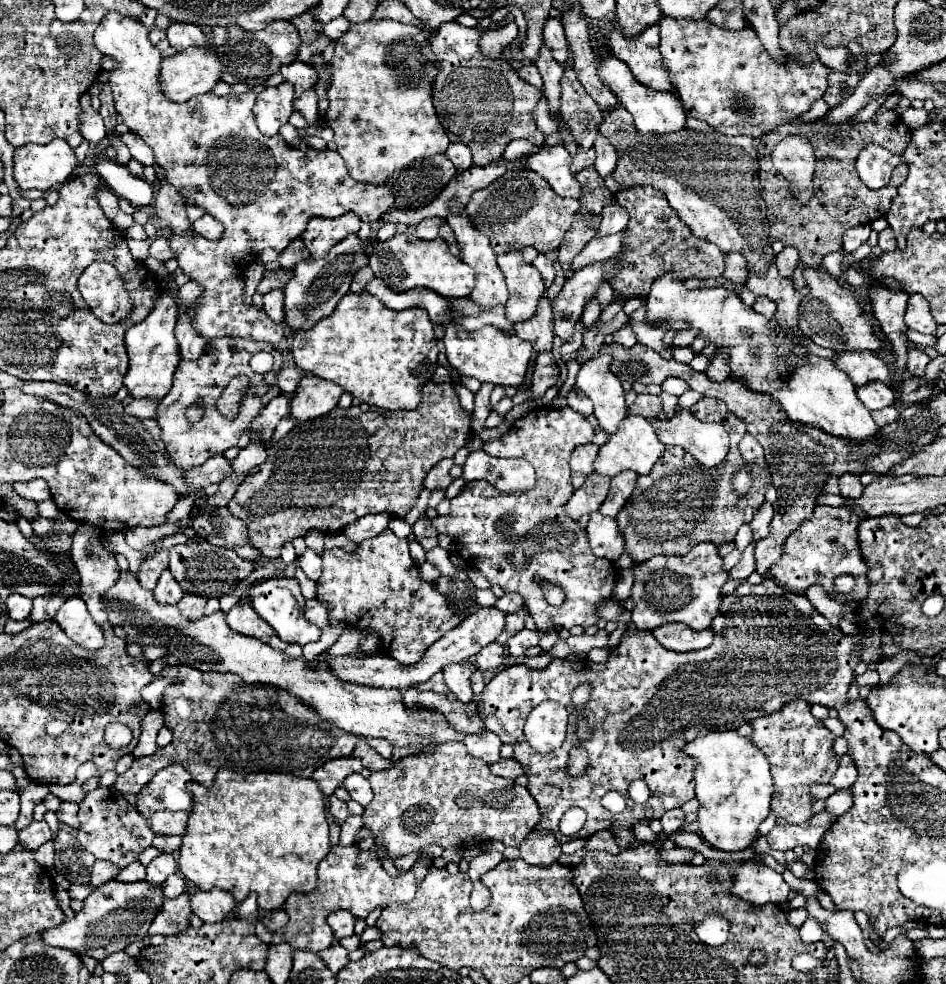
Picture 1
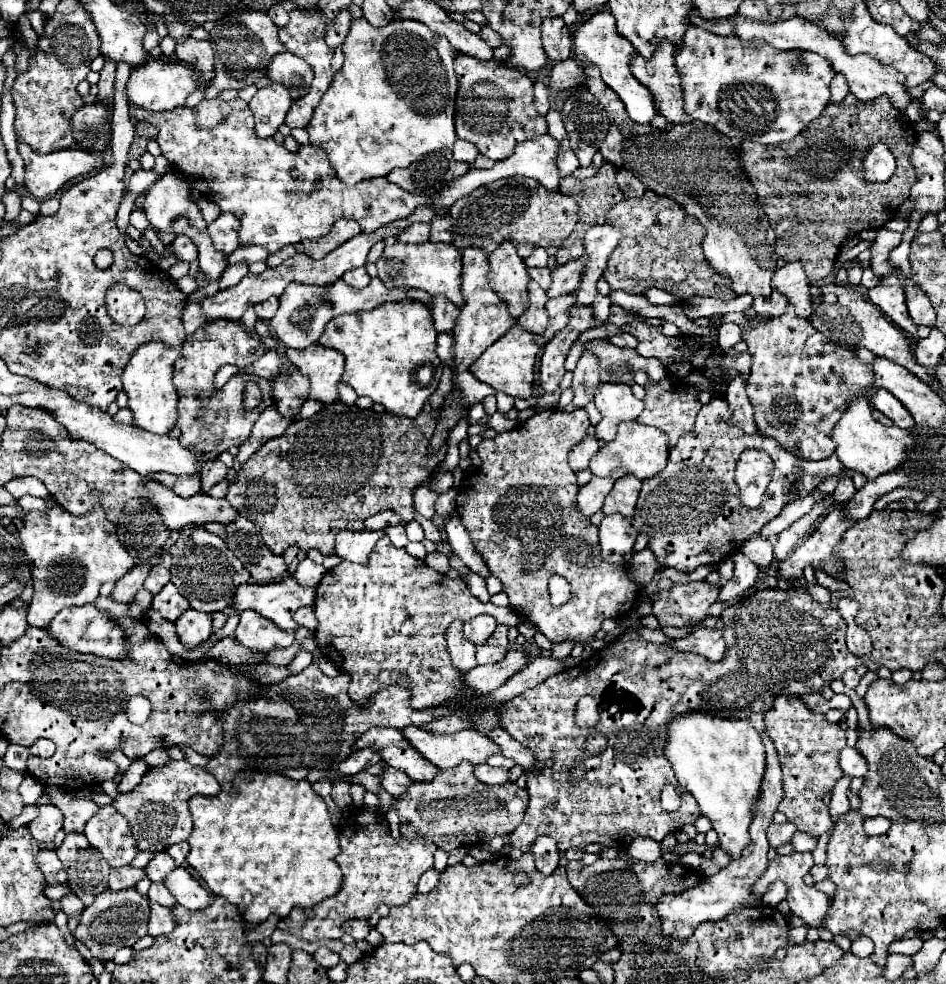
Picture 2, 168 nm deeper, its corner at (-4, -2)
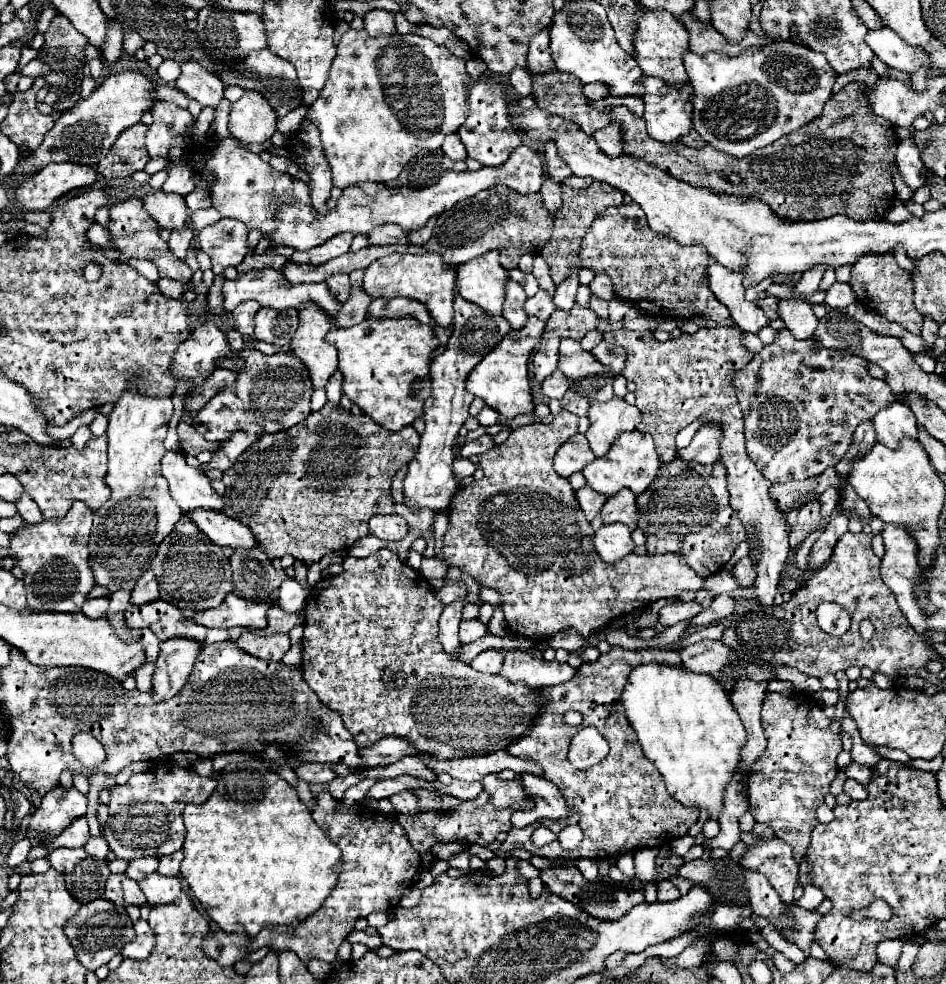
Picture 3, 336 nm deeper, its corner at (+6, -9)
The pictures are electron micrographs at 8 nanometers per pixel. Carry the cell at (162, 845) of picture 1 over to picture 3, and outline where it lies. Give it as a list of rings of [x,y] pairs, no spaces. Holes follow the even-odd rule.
[[[181,850],[173,852],[171,856],[163,856],[157,872],[159,872],[159,874],[163,874],[163,876],[179,876],[181,860],[183,860],[183,852],[181,852]]]

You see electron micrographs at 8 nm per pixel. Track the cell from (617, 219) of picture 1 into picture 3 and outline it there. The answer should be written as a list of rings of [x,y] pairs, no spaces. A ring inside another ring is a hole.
[[[575,266],[573,272],[555,290],[555,304],[557,304],[557,308],[571,310],[573,304],[575,304],[577,288],[579,288],[579,268]]]

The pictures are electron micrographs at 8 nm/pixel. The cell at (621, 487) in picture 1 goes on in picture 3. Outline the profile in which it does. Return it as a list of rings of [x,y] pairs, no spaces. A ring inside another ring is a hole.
[[[627,488],[619,490],[615,496],[607,498],[607,502],[603,504],[599,516],[601,516],[603,524],[621,522],[621,524],[629,526],[629,530],[635,530],[637,528],[635,494],[631,494],[631,490],[627,490]]]

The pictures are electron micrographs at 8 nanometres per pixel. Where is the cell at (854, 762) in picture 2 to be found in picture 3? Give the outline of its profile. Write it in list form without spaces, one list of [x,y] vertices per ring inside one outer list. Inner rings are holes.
[[[851,762],[849,766],[845,766],[845,776],[857,780],[863,786],[867,786],[869,780],[871,780],[871,768],[863,766],[863,764],[857,764],[857,762]]]

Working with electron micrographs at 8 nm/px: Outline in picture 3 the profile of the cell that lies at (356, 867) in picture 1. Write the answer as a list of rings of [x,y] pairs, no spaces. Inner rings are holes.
[[[311,784],[313,794],[317,796],[313,820],[327,834],[327,838],[341,850],[337,886],[317,912],[299,922],[309,934],[295,934],[295,928],[291,926],[275,926],[273,930],[265,928],[251,941],[250,952],[271,946],[279,952],[291,950],[303,962],[309,962],[311,958],[333,962],[337,958],[339,944],[351,932],[357,918],[369,916],[375,910],[383,912],[391,906],[397,906],[401,896],[405,894],[405,888],[411,888],[415,884],[415,876],[421,870],[421,856],[413,850],[405,830],[395,822],[395,818],[385,816],[379,810],[365,804],[349,808],[341,800],[333,800],[327,788],[329,786]],[[355,868],[361,868],[361,874]]]

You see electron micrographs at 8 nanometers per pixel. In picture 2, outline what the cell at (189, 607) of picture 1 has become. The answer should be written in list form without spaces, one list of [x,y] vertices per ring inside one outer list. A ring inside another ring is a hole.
[[[189,609],[189,611],[185,611],[185,615],[181,615],[181,619],[177,619],[175,629],[177,629],[177,637],[179,637],[181,645],[185,649],[195,649],[203,641],[207,641],[213,633],[211,615]]]

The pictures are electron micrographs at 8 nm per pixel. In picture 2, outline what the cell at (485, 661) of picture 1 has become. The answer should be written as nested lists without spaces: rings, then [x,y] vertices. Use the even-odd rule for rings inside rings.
[[[479,645],[477,647],[477,663],[487,665],[487,663],[497,663],[505,657],[507,649],[505,647],[489,647],[489,645]]]

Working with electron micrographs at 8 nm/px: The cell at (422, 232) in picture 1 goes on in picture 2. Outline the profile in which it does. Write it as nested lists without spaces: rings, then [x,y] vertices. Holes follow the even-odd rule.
[[[411,223],[397,233],[399,243],[425,243],[429,241],[429,223]]]

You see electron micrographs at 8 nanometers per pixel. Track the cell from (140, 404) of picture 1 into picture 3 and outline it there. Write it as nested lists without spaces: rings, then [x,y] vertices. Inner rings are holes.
[[[97,414],[95,416],[95,420],[91,422],[91,426],[89,426],[89,430],[93,432],[93,436],[105,436],[105,432],[107,432],[107,416],[103,416],[103,414]]]

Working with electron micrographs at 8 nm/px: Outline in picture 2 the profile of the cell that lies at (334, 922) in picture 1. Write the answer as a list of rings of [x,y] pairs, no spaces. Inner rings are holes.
[[[351,919],[349,923],[345,923],[345,933],[353,935],[357,941],[359,939],[365,939],[371,931],[371,925],[367,919]]]

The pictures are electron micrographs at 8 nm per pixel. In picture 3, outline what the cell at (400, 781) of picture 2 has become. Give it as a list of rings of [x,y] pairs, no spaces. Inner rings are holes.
[[[413,792],[393,794],[393,796],[389,796],[389,802],[393,804],[395,812],[401,812],[401,814],[413,814],[413,812],[417,812],[417,796]]]

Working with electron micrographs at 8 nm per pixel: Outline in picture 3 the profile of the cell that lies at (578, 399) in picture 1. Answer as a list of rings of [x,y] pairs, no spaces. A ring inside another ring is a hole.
[[[567,390],[565,396],[561,398],[561,406],[577,416],[585,416],[587,410],[589,410],[589,400],[585,396],[581,396],[579,392],[575,390]]]

